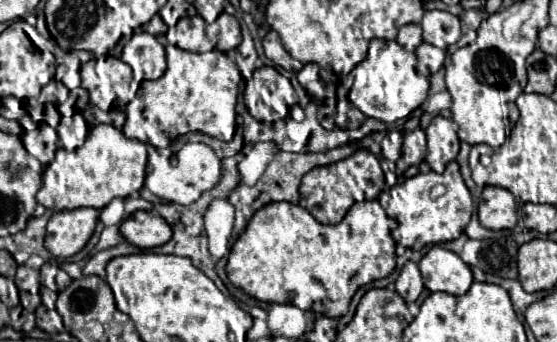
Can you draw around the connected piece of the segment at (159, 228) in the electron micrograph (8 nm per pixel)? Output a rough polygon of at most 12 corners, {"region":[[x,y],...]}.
{"region":[[137,211],[121,223],[131,245],[153,249],[173,237],[155,213]]}

